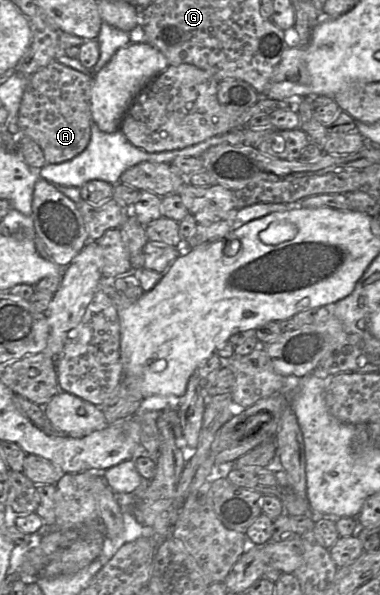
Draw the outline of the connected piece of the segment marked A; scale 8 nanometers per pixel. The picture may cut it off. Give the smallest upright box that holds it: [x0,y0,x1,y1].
[18,60,92,164]

